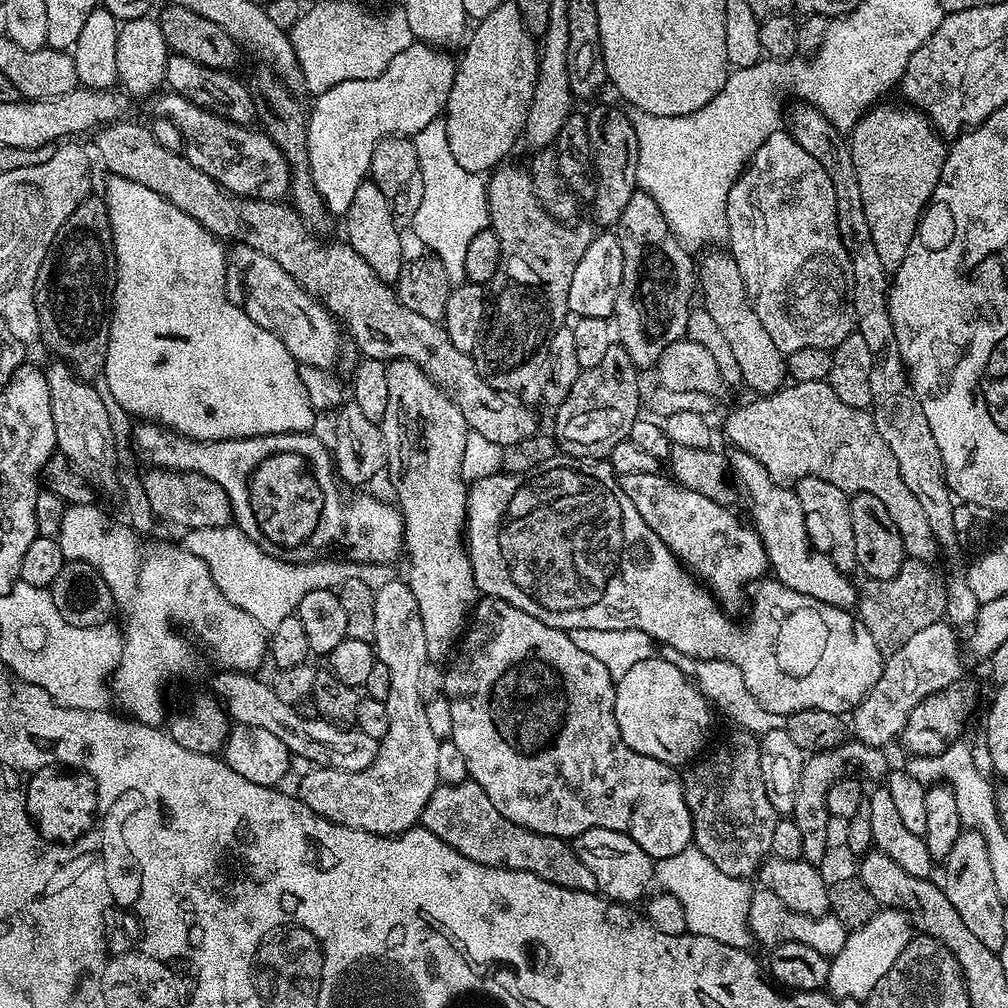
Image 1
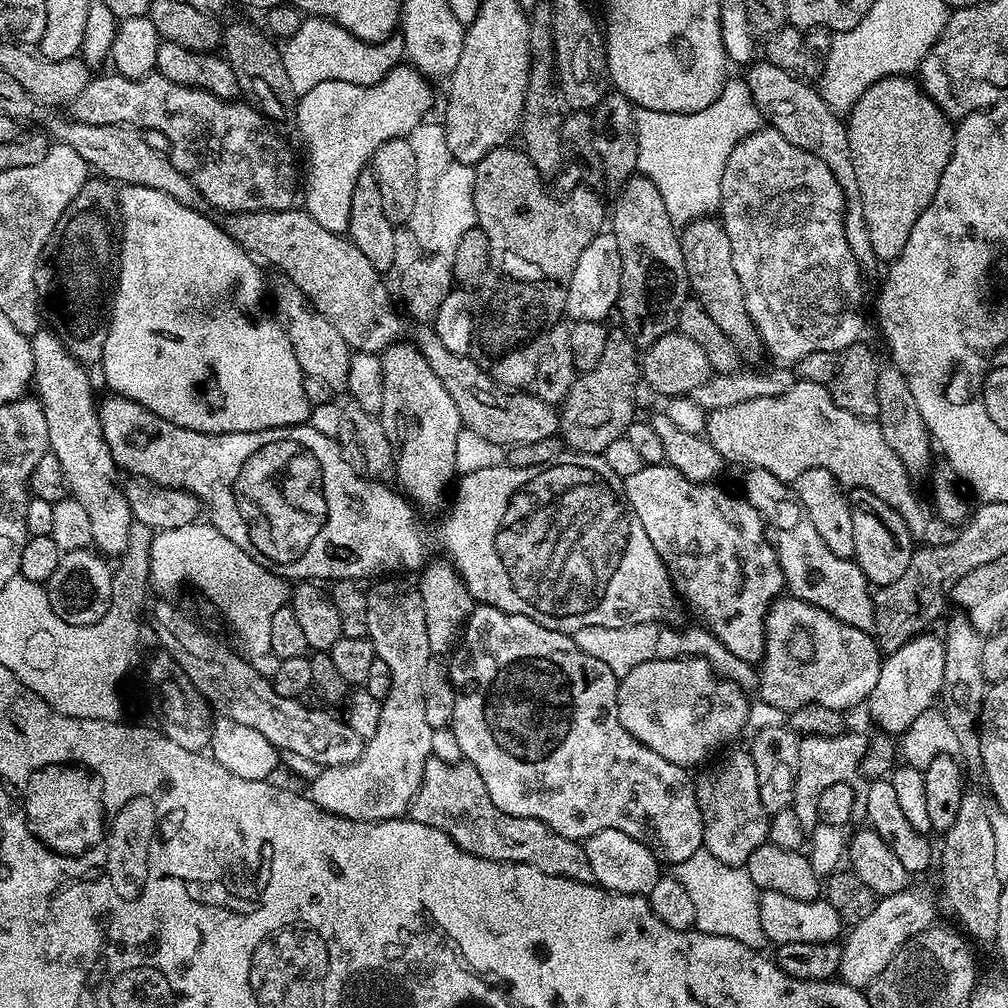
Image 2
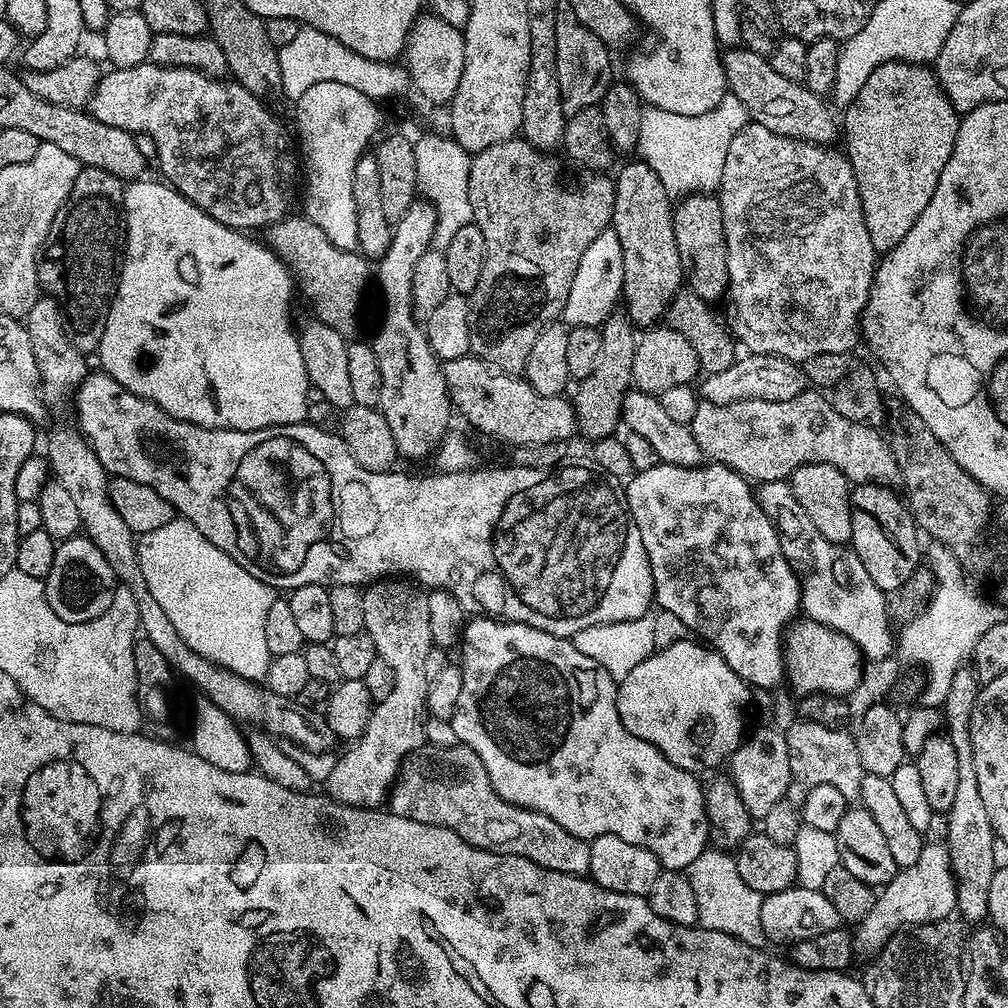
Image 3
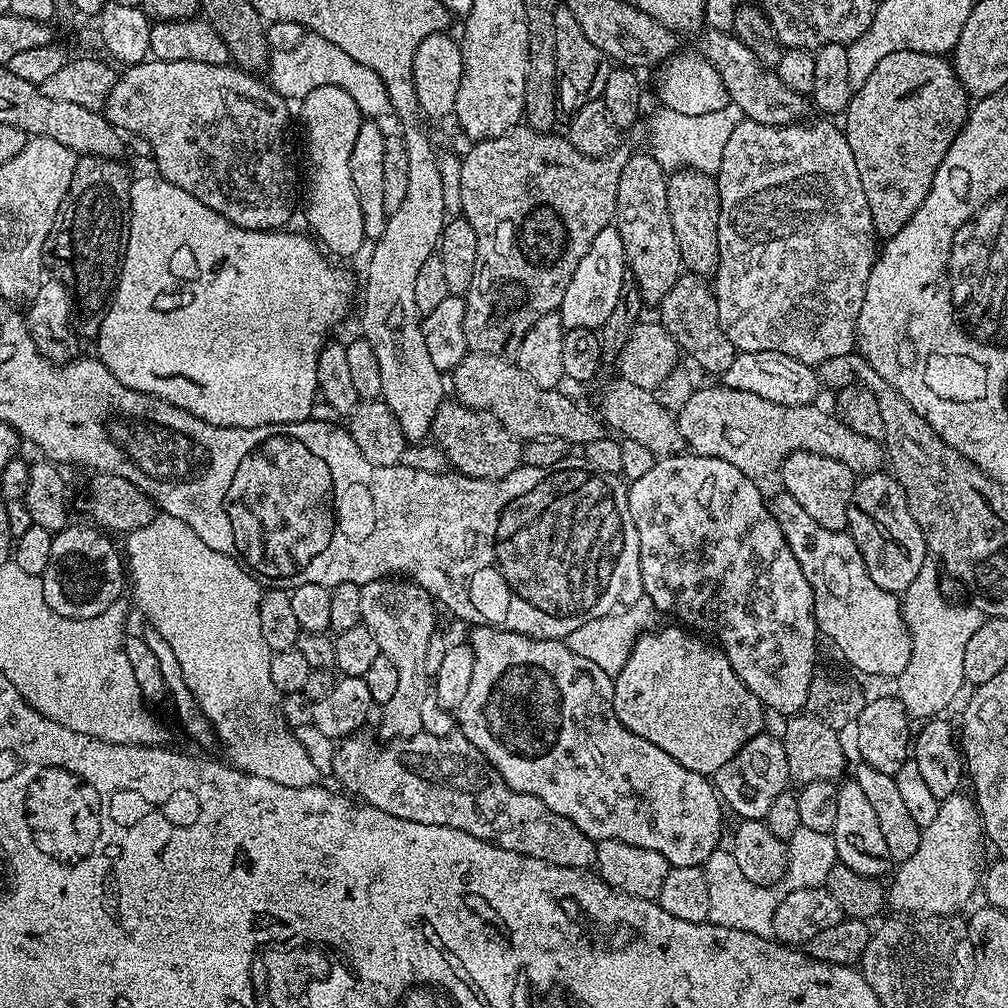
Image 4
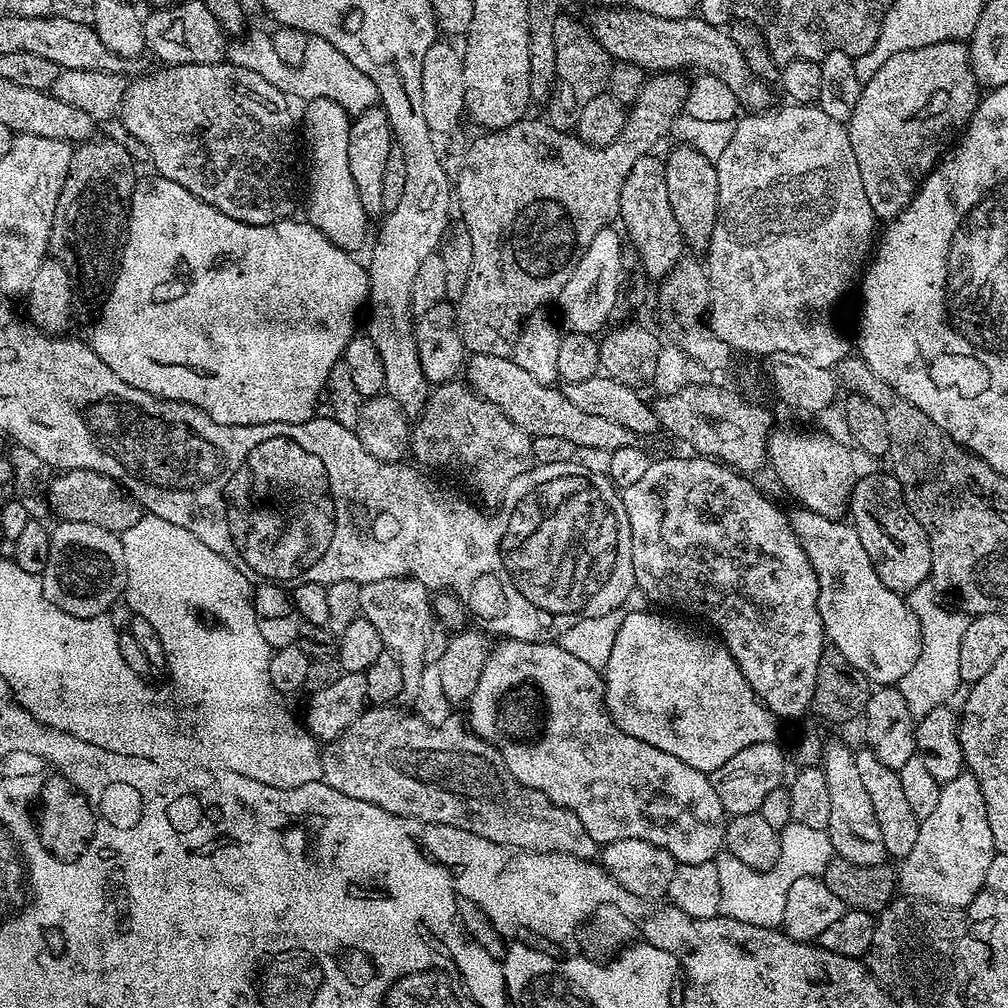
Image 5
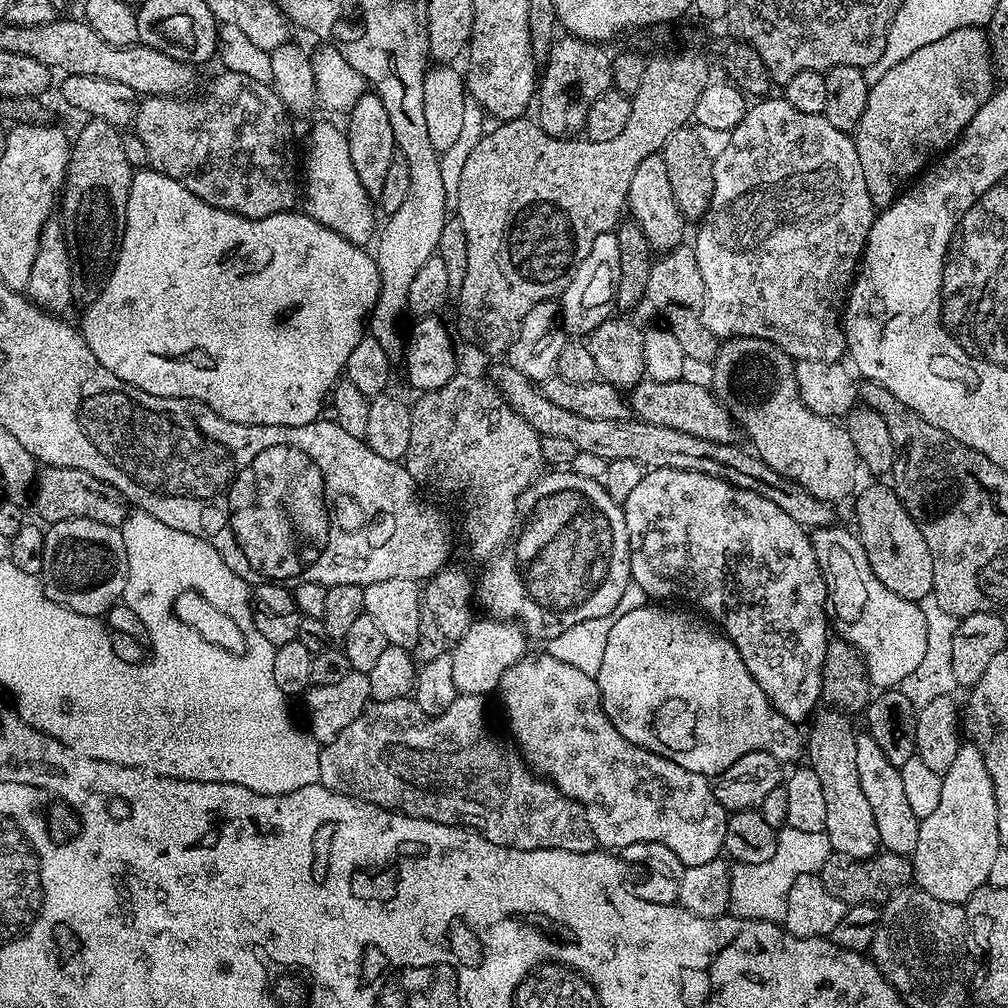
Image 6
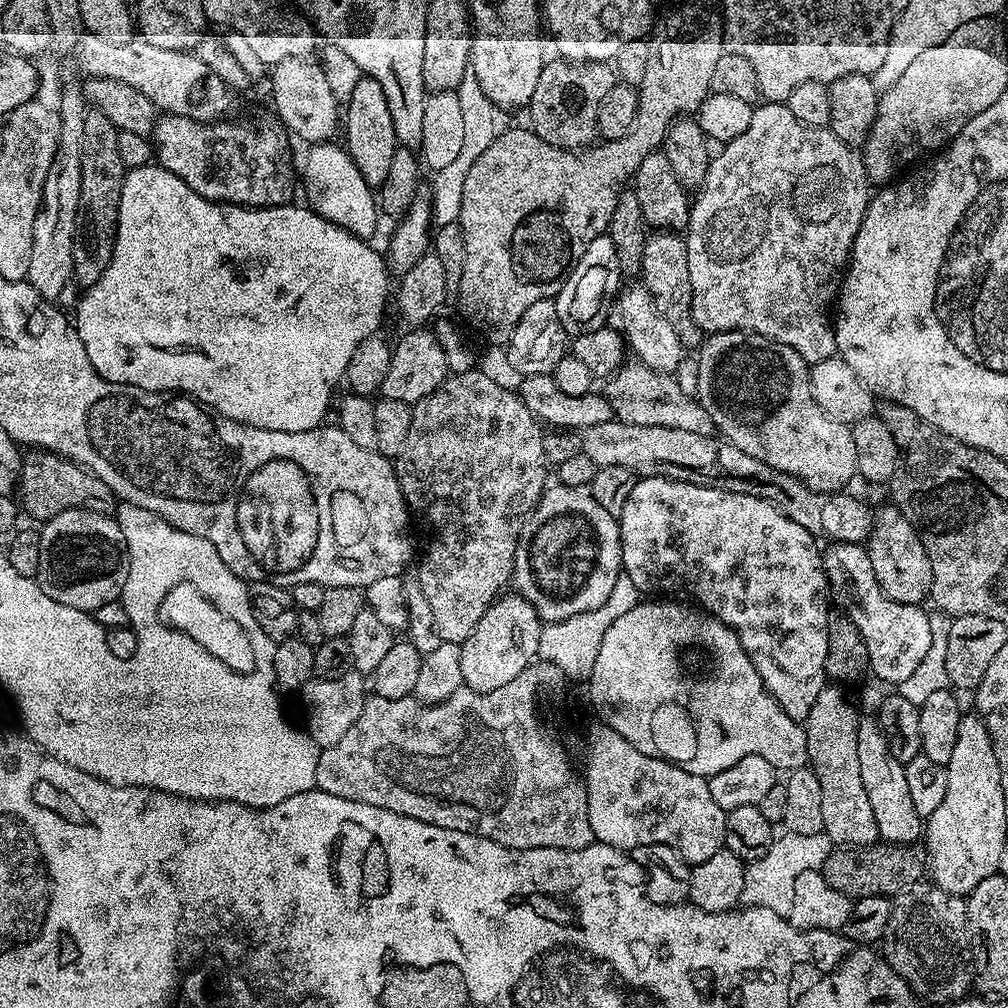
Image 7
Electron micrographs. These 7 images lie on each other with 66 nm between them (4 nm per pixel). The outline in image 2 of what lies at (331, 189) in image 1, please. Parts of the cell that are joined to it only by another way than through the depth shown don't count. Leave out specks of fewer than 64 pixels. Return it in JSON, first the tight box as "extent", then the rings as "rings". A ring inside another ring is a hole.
{"extent":[294,66,433,233],"rings":[[[397,66],[383,76],[378,83],[370,86],[358,86],[354,82],[318,82],[304,96],[299,97],[295,109],[294,124],[300,127],[300,136],[304,139],[304,152],[308,155],[308,181],[303,181],[302,196],[306,198],[305,211],[308,211],[320,226],[331,232],[345,233],[349,226],[350,201],[353,198],[354,182],[358,174],[369,167],[372,155],[387,140],[399,140],[407,137],[425,123],[428,111],[432,108],[433,81],[419,68]]]}

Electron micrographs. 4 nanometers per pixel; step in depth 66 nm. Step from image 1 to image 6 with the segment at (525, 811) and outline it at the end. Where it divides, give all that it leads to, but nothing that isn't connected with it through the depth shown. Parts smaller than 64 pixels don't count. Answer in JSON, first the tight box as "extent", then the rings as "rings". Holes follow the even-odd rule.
{"extent":[499,654,729,868],"rings":[[[525,654],[502,674],[499,696],[508,728],[516,739],[515,747],[525,764],[550,781],[563,796],[580,803],[601,849],[622,850],[634,846],[634,842],[658,842],[669,848],[685,868],[702,866],[702,862],[717,859],[724,852],[729,813],[716,801],[709,777],[694,774],[694,770],[686,770],[686,766],[678,766],[678,762],[670,762],[649,748],[622,738],[604,713],[593,677],[574,670],[574,666],[566,666],[566,662],[558,662],[553,656]]]}

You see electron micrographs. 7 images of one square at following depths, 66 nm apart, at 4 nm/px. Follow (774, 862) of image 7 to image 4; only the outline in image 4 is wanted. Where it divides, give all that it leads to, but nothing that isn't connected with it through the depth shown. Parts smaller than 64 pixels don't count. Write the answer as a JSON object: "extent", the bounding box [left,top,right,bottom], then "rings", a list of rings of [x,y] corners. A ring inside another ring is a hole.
{"extent":[703,828,838,936],"rings":[[[799,828],[794,830],[788,846],[788,869],[778,884],[771,886],[758,886],[742,874],[738,862],[734,862],[731,851],[721,846],[703,864],[706,874],[706,887],[710,889],[710,914],[707,923],[718,926],[730,926],[734,930],[746,930],[750,934],[759,936],[772,936],[774,926],[774,910],[782,902],[786,894],[803,888],[823,888],[827,885],[830,870],[838,863],[836,847],[831,835],[818,830]]]}

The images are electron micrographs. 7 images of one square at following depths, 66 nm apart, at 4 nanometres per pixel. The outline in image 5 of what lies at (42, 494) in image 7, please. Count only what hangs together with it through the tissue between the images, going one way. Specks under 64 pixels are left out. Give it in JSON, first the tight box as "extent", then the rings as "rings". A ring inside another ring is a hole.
{"extent":[46,468,142,534],"rings":[[[70,468],[53,475],[46,488],[46,499],[49,513],[56,516],[57,521],[90,522],[90,526],[102,526],[102,530],[117,534],[130,530],[142,515],[138,501],[118,481],[94,470]]]}

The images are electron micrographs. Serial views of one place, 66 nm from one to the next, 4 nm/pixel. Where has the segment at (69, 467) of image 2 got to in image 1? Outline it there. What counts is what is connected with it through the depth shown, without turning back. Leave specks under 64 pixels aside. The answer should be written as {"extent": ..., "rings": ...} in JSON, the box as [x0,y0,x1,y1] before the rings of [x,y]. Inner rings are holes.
{"extent":[45,360,118,488],"rings":[[[54,360],[51,365],[45,367],[47,386],[50,390],[50,412],[53,415],[54,432],[57,451],[67,458],[82,476],[95,488],[114,488],[117,485],[118,463],[116,464],[116,433],[112,424],[112,417],[104,407],[95,388],[87,381],[76,377],[64,363]]]}

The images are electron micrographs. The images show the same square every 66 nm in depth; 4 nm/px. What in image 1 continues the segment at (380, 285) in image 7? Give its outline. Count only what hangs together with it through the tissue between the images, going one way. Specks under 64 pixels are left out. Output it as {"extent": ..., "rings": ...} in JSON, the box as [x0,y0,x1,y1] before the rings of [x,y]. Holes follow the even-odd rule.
{"extent":[102,175,317,440],"rings":[[[109,175],[107,179],[108,185],[102,189],[102,195],[108,207],[112,245],[116,251],[116,287],[112,293],[108,353],[103,372],[117,407],[129,417],[140,416],[136,418],[144,422],[155,422],[169,432],[177,432],[178,435],[188,436],[192,440],[241,440],[283,432],[308,432],[317,411],[312,408],[306,389],[302,386],[296,359],[290,354],[290,350],[286,350],[286,346],[282,346],[279,338],[270,330],[262,330],[262,326],[255,324],[243,310],[232,312],[232,304],[224,293],[224,267],[229,267],[230,264],[225,245],[217,237],[211,236],[201,224],[194,222],[190,214],[182,214],[178,206],[162,198],[162,194],[154,194],[154,190],[146,190],[146,186],[138,186],[138,182],[130,178]]]}

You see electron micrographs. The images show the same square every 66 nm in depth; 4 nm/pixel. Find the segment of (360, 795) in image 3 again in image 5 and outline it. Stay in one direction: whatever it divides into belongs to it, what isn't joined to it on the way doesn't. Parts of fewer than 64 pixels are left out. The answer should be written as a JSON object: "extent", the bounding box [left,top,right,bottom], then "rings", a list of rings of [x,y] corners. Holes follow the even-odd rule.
{"extent":[360,576,434,701],"rings":[[[412,576],[382,578],[378,582],[360,585],[360,614],[363,619],[374,622],[374,630],[382,634],[385,649],[396,653],[402,666],[403,699],[415,701],[418,682],[428,656],[428,639],[434,629],[430,590]]]}

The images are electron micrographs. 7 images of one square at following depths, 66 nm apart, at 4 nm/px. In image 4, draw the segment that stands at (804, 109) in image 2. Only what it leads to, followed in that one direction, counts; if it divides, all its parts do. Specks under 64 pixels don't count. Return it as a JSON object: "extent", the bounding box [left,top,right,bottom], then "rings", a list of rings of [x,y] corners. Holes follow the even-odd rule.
{"extent":[699,28,805,126],"rings":[[[713,28],[701,31],[700,34],[699,55],[703,56],[706,62],[710,62],[714,70],[718,70],[718,78],[722,78],[722,86],[726,86],[729,101],[738,106],[743,119],[766,126],[795,124],[805,119],[805,97],[790,90],[790,86],[786,86],[773,69],[764,68],[762,62],[754,58],[753,52],[747,46],[742,46],[739,38],[731,32],[719,32]]]}

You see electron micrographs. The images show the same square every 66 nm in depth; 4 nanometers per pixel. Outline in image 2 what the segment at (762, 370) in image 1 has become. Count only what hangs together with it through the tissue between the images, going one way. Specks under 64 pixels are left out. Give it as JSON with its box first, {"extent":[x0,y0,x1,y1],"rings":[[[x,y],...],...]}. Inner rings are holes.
{"extent":[679,218,766,366],"rings":[[[716,218],[694,220],[679,233],[680,249],[684,265],[688,271],[688,286],[691,295],[699,300],[702,310],[714,318],[718,330],[734,342],[741,361],[756,366],[760,359],[765,359],[766,349],[750,314],[746,310],[746,298],[742,282],[738,282],[738,270],[734,270],[734,253],[730,250],[730,238],[723,223]]]}

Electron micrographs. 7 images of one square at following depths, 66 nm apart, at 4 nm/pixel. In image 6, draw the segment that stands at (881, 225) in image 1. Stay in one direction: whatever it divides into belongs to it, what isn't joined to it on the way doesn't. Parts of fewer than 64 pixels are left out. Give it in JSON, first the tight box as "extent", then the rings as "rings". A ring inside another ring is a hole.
{"extent":[854,26,994,209],"rings":[[[980,26],[954,30],[946,34],[946,38],[938,38],[938,42],[922,46],[922,50],[914,50],[914,54],[902,58],[898,66],[886,70],[878,82],[870,85],[866,110],[862,110],[854,139],[858,162],[862,162],[862,174],[866,174],[866,190],[870,190],[870,198],[877,209],[886,208],[896,200],[902,191],[900,183],[907,176],[923,173],[933,157],[947,152],[960,139],[974,114],[978,114],[981,106],[991,98],[994,61],[990,55],[990,36],[984,31]]]}

